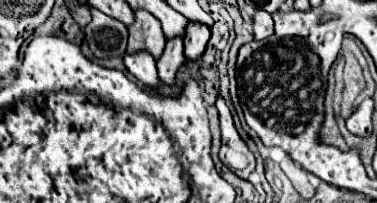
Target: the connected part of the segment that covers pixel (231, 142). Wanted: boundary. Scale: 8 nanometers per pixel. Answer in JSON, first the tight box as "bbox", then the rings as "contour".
{"bbox":[217,95,255,179],"contour":[[[219,95],[217,97],[217,109],[219,109],[219,121],[221,121],[221,151],[219,159],[223,161],[225,167],[235,171],[239,177],[247,179],[249,173],[255,169],[255,157],[245,145],[245,141],[239,137],[231,111],[225,103],[225,99]]]}

